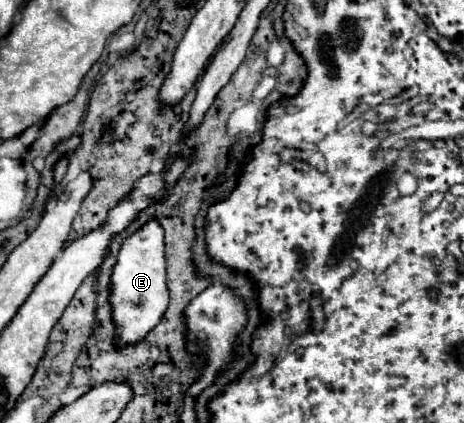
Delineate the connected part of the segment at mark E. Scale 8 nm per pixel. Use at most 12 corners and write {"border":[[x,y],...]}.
{"border":[[163,227],[131,233],[109,283],[115,345],[133,347],[169,303]]}

